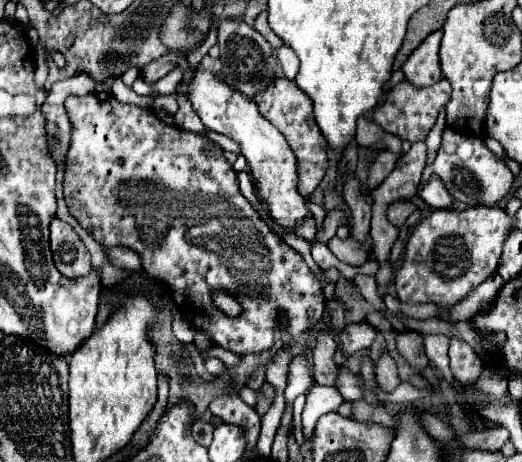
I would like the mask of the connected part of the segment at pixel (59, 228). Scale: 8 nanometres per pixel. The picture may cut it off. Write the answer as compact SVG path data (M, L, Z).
M63 219L51 221L51 251L59 273L65 277L79 277L91 271L91 259L75 229Z

